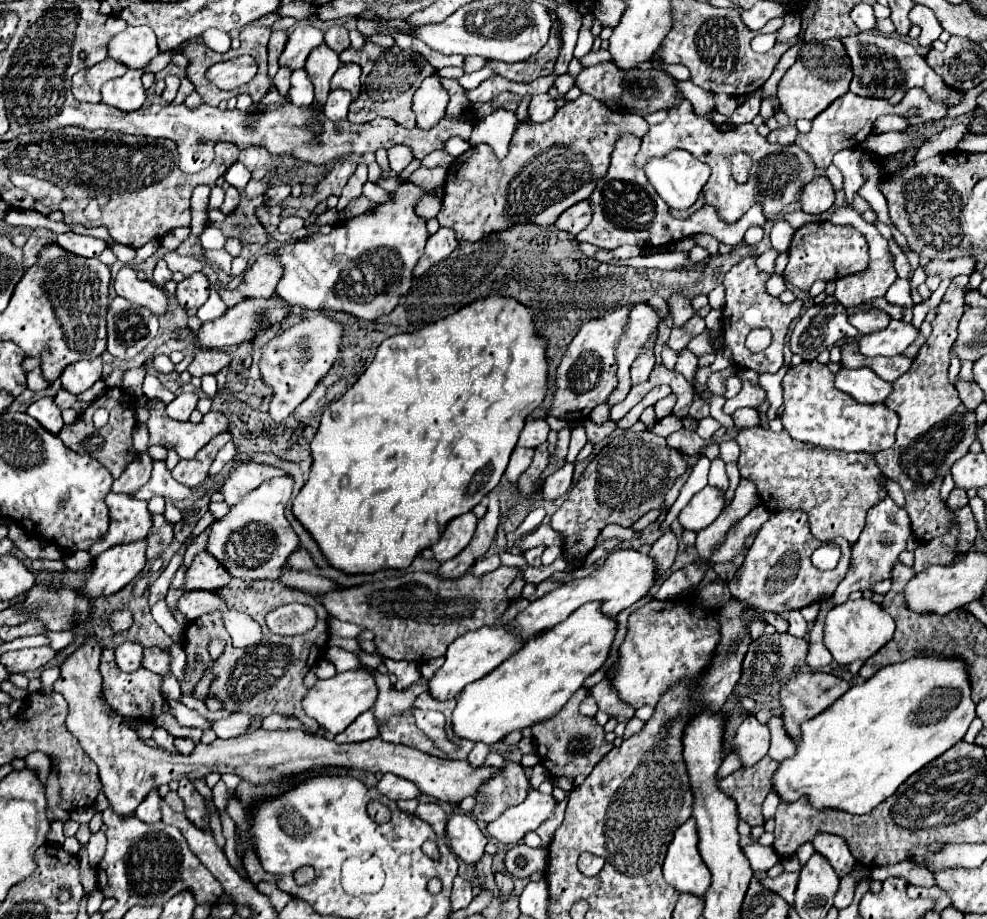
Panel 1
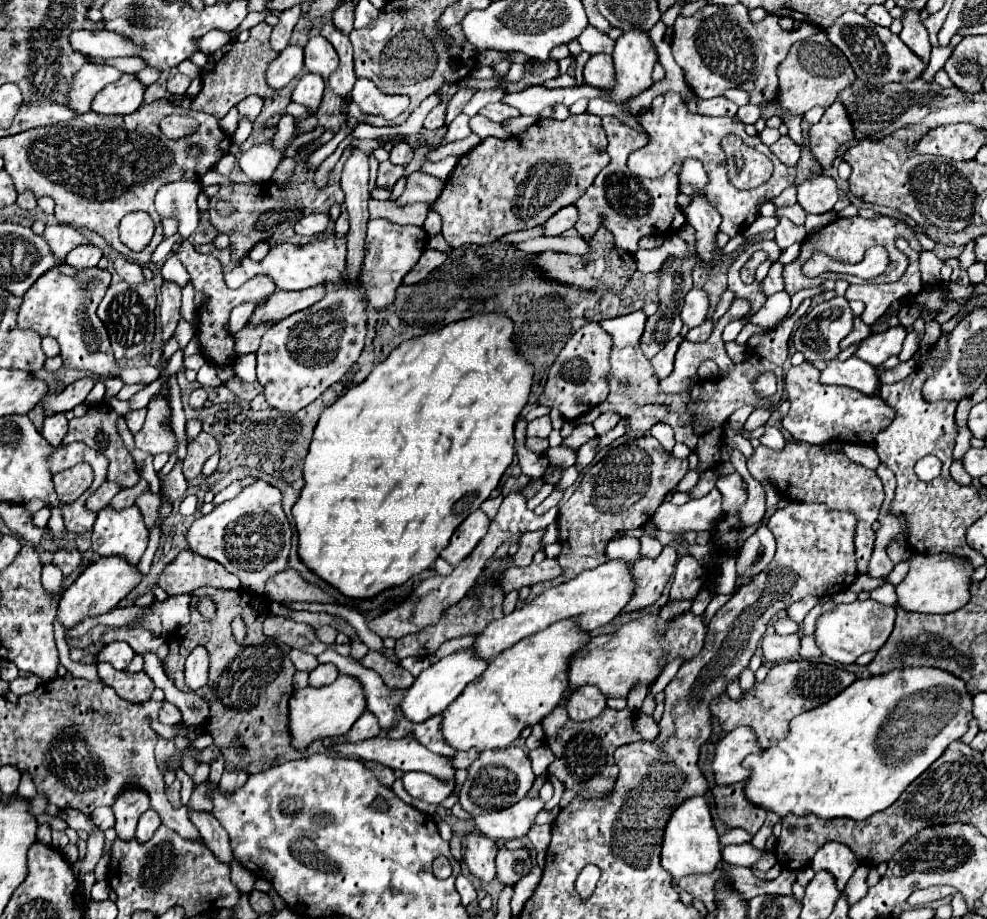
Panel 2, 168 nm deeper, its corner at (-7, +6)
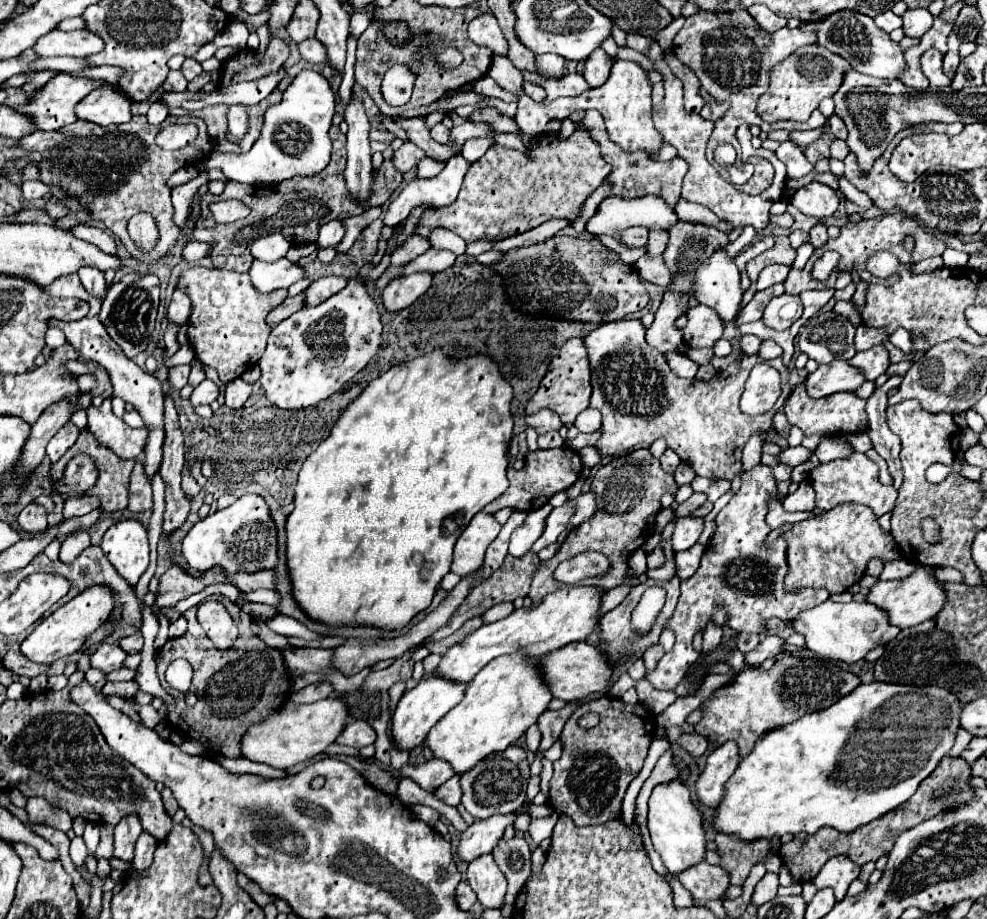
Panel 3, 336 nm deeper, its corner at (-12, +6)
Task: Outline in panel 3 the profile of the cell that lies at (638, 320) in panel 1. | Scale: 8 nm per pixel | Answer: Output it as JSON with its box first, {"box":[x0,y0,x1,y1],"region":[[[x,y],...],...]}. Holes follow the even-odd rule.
{"box":[584,320,808,480],"region":[[[620,320],[602,324],[584,338],[592,374],[592,398],[590,406],[602,412],[602,436],[594,444],[602,458],[622,456],[630,450],[648,448],[654,440],[664,438],[666,448],[674,450],[680,460],[688,460],[698,476],[734,480],[742,472],[742,448],[750,436],[762,432],[762,442],[774,442],[770,438],[772,418],[789,398],[792,390],[808,376],[803,369],[789,370],[781,357],[770,360],[781,374],[782,393],[770,412],[760,416],[748,416],[740,410],[738,402],[744,390],[744,382],[754,364],[762,362],[758,354],[740,354],[726,370],[720,370],[712,380],[684,380],[672,374],[664,356],[652,350],[644,340],[646,328],[640,320]]]}

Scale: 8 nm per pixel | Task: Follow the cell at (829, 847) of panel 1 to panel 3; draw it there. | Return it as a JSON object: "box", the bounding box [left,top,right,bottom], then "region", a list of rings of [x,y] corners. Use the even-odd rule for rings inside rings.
{"box":[812,858,860,902],"region":[[[830,858],[812,882],[818,890],[820,888],[832,888],[836,900],[840,902],[846,896],[850,882],[856,880],[858,874],[860,874],[860,866],[850,862],[848,858]]]}

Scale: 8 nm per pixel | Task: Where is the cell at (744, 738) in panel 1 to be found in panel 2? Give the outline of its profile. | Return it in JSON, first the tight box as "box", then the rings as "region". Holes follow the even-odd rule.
{"box":[713,726,761,784],"region":[[[739,726],[725,734],[715,748],[713,772],[717,784],[735,784],[747,780],[751,770],[743,768],[743,760],[749,754],[761,754],[761,746],[757,744],[757,736],[749,726]]]}

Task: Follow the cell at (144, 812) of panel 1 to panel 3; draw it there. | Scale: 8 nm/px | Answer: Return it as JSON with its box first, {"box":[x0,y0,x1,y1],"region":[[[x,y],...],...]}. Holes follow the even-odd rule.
{"box":[132,834,156,872],"region":[[[140,834],[138,842],[136,842],[136,856],[132,860],[132,868],[136,872],[144,872],[150,862],[152,862],[152,856],[154,856],[154,850],[156,850],[156,838],[154,836],[148,836],[148,834]]]}

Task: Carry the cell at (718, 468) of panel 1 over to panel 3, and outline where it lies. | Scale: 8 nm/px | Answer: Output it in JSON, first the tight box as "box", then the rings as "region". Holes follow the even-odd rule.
{"box":[646,466,828,690],"region":[[[754,466],[752,470],[746,470],[740,474],[742,486],[740,490],[732,496],[732,500],[718,512],[716,516],[716,534],[712,536],[710,544],[706,546],[704,554],[702,554],[702,562],[698,572],[688,578],[686,582],[680,584],[680,600],[676,606],[676,612],[670,620],[670,630],[676,632],[676,644],[670,652],[666,652],[666,656],[658,662],[656,670],[652,674],[646,676],[646,680],[656,688],[656,690],[672,690],[684,676],[688,666],[692,666],[698,658],[700,652],[694,650],[692,640],[694,634],[704,632],[706,624],[712,620],[716,626],[724,628],[730,626],[736,632],[764,632],[764,620],[770,618],[780,618],[784,622],[794,620],[802,610],[810,608],[810,606],[818,606],[824,600],[828,600],[828,590],[826,588],[806,588],[806,590],[796,590],[796,592],[786,592],[784,590],[784,572],[788,572],[788,560],[786,560],[786,540],[784,538],[776,538],[772,542],[766,542],[766,536],[770,534],[770,526],[766,524],[766,514],[768,514],[768,502],[772,498],[778,498],[782,502],[782,498],[778,496],[778,488],[776,488],[776,478],[772,474],[770,466]]]}

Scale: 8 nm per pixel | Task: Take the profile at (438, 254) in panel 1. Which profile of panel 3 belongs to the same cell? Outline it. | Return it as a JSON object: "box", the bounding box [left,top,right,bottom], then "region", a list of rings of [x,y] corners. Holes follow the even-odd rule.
{"box":[382,274,432,312],"region":[[[408,274],[392,280],[382,292],[384,308],[388,312],[402,312],[404,308],[412,306],[420,296],[424,296],[430,284],[432,284],[430,274]]]}

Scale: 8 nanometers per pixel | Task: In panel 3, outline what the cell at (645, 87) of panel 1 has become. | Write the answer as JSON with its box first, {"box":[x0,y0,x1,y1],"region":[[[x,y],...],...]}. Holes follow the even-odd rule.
{"box":[584,48,612,88],"region":[[[602,48],[594,50],[590,58],[586,58],[584,62],[584,78],[588,86],[590,88],[602,86],[610,74],[610,68],[612,68],[612,58]]]}

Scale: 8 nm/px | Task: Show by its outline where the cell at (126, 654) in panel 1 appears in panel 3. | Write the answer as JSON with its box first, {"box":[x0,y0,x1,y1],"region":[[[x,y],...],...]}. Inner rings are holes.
{"box":[90,642,126,672],"region":[[[100,642],[94,648],[94,654],[90,654],[90,666],[98,668],[102,672],[112,672],[122,666],[124,658],[126,658],[126,652],[118,644]]]}

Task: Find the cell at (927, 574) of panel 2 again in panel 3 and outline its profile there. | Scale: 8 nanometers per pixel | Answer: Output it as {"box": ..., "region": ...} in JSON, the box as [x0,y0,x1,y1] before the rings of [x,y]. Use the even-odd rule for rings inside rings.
{"box":[866,566,946,628],"region":[[[918,566],[918,570],[910,578],[890,580],[890,582],[878,580],[870,588],[866,602],[870,602],[870,604],[878,606],[880,610],[888,612],[890,624],[894,624],[898,628],[908,628],[908,626],[916,626],[916,624],[922,624],[922,622],[934,618],[934,614],[938,614],[938,610],[942,608],[942,602],[946,602],[946,594],[940,588],[938,578],[934,576],[934,570],[928,568],[928,566],[926,568]]]}

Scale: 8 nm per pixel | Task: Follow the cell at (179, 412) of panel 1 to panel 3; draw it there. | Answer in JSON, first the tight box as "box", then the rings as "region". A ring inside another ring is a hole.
{"box":[190,380,220,406],"region":[[[204,380],[204,382],[200,382],[200,386],[194,388],[194,392],[192,392],[192,396],[190,396],[190,402],[192,402],[192,406],[212,404],[212,402],[218,398],[218,394],[220,394],[218,384],[214,384],[214,382],[210,382],[210,380]]]}

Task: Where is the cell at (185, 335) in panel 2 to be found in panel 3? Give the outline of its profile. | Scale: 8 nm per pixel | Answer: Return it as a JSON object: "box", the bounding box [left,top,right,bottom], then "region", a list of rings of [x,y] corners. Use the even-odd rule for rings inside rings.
{"box":[163,346,194,369],"region":[[[180,346],[180,350],[166,360],[163,354],[163,363],[168,369],[181,364],[190,364],[192,360],[194,360],[194,350],[192,350],[192,346]]]}

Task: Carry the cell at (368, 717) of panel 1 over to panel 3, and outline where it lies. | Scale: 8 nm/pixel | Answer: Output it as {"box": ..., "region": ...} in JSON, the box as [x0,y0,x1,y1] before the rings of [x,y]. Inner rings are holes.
{"box":[336,722,376,748],"region":[[[350,722],[342,734],[336,738],[336,744],[344,744],[344,746],[354,746],[354,748],[364,748],[368,744],[374,744],[376,734],[374,730],[370,730],[370,726],[362,724],[362,722]]]}

